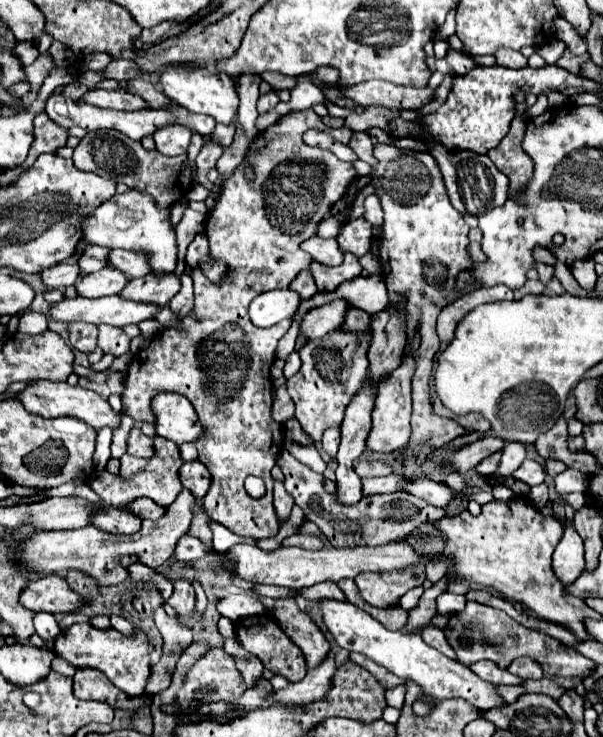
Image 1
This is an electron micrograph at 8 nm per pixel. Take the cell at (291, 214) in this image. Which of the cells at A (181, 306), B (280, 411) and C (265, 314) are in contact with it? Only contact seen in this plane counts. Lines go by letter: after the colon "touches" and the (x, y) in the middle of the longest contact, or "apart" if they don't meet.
A: touches (194, 298)
B: touches (271, 408)
C: touches (254, 299)

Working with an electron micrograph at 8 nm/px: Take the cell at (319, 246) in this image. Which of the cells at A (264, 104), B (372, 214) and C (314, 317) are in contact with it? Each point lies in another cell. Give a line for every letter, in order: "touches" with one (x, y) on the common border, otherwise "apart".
A: apart
B: apart
C: apart

